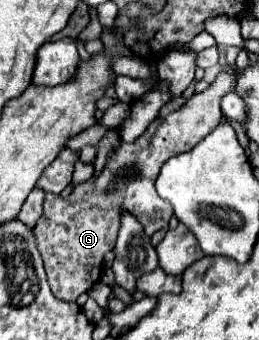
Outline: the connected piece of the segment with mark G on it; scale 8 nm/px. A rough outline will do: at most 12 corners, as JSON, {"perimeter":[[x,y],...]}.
{"perimeter":[[228,67],[100,175],[44,197],[34,225],[48,285],[76,301],[102,275],[122,209],[166,229],[162,163],[222,121]]}

